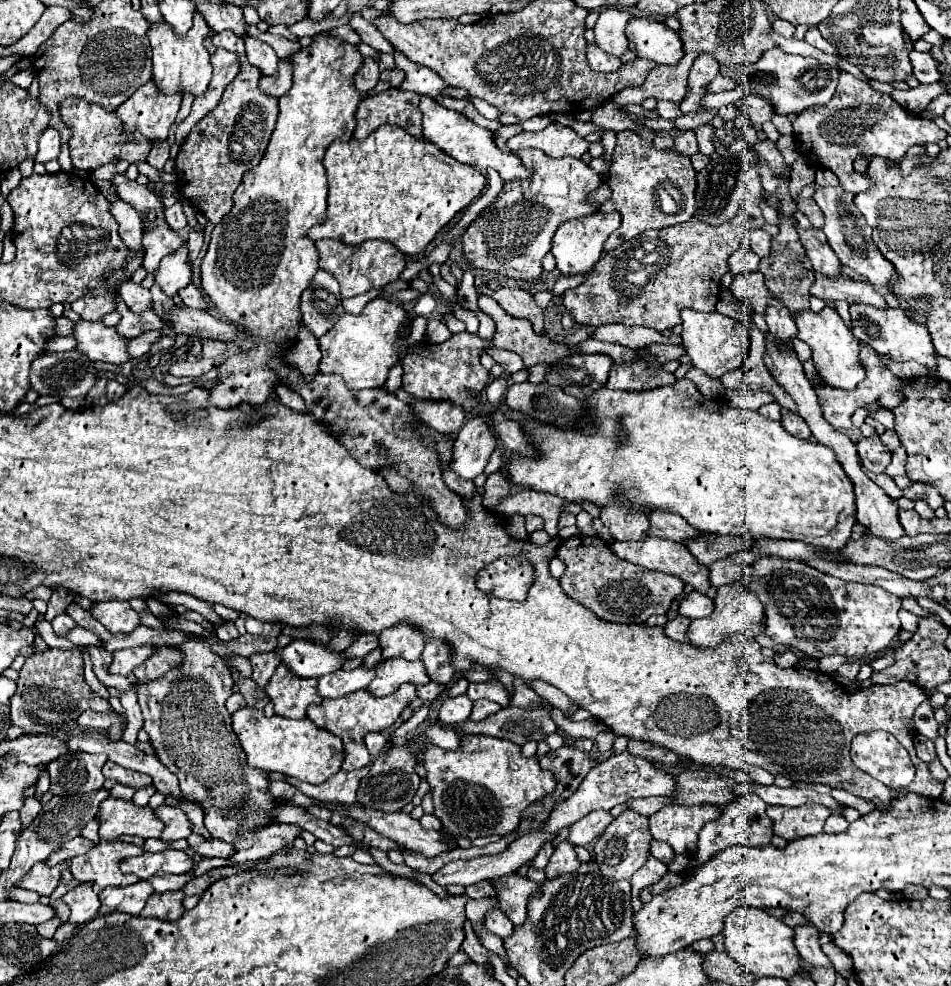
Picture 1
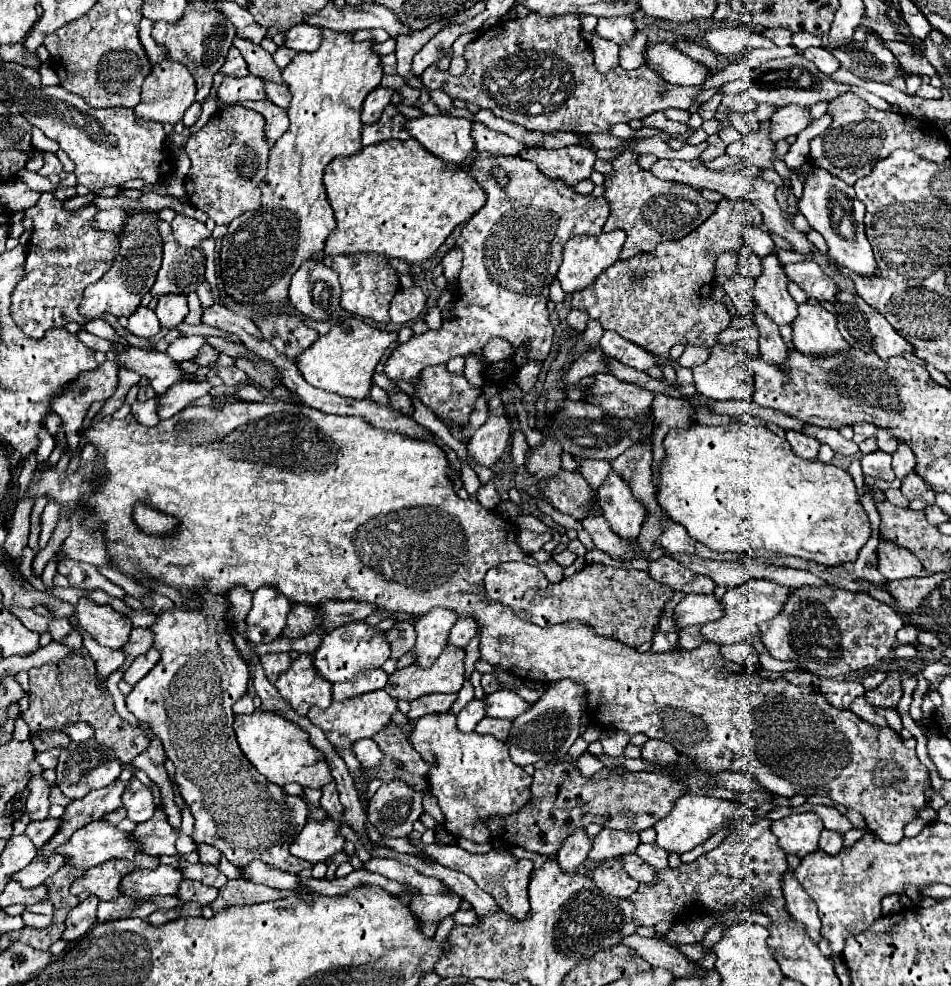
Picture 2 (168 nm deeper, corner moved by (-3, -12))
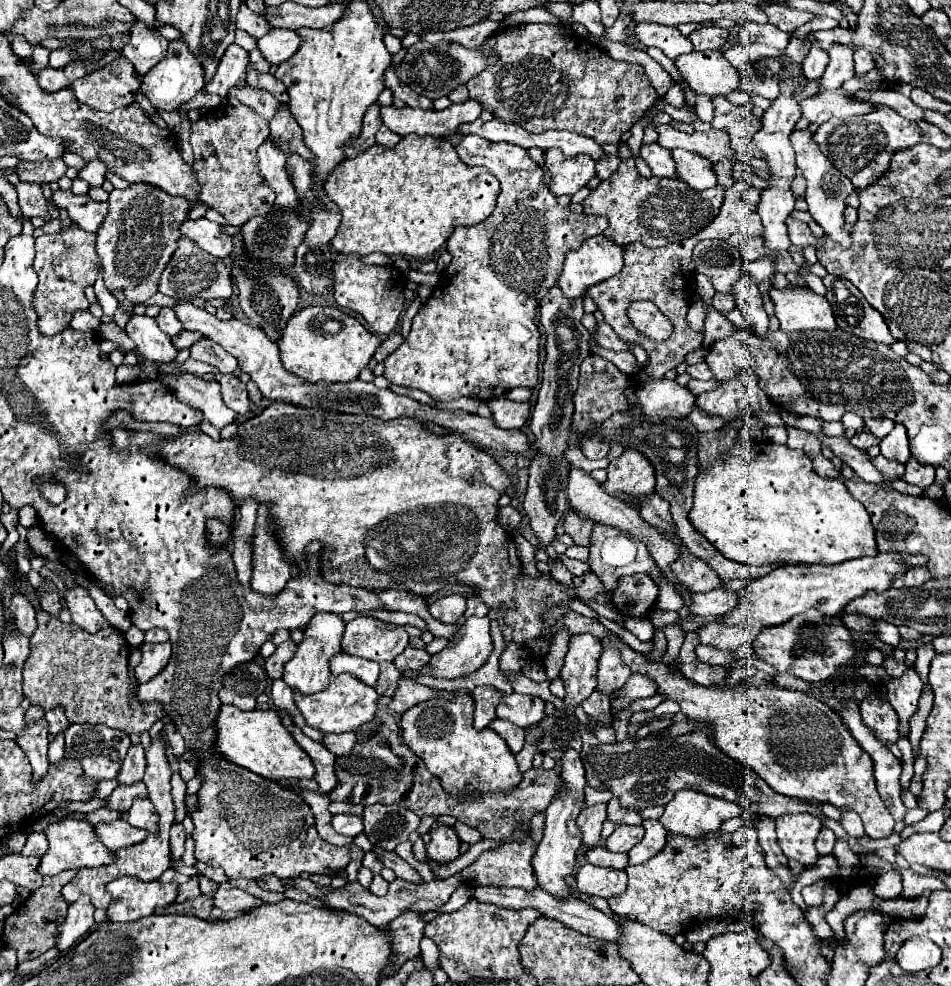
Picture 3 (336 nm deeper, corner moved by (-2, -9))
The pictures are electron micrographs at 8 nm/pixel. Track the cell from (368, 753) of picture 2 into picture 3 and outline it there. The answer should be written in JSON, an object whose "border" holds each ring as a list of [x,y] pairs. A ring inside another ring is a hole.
{"border":[[[324,733],[322,735],[322,745],[334,755],[348,755],[354,743],[356,743],[354,733]]]}

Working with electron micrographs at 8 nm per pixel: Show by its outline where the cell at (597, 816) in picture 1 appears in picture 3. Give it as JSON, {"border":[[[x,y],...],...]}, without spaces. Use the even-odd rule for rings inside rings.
{"border":[[[618,825],[616,831],[604,841],[604,847],[610,851],[628,853],[636,843],[640,843],[644,837],[644,827],[632,827],[632,825]]]}

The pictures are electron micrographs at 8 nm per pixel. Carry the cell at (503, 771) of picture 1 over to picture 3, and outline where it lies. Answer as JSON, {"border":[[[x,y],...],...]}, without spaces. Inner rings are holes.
{"border":[[[456,691],[452,699],[436,697],[422,701],[404,711],[404,717],[400,719],[404,743],[416,751],[416,755],[428,765],[428,771],[438,775],[446,791],[452,791],[452,795],[462,795],[468,785],[472,785],[480,795],[512,791],[522,779],[512,751],[508,751],[508,745],[496,731],[478,731],[472,723],[474,699],[468,691]]]}

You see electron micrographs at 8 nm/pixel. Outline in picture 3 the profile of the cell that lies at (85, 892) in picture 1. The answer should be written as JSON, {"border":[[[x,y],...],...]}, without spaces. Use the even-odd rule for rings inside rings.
{"border":[[[88,895],[80,897],[76,903],[68,909],[68,919],[60,925],[58,937],[56,937],[56,949],[68,951],[74,947],[88,931],[94,929],[94,905],[90,903]]]}

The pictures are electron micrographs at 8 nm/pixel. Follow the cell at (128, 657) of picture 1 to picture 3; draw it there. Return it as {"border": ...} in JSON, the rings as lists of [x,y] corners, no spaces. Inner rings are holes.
{"border":[[[142,643],[142,663],[134,669],[140,683],[154,679],[170,661],[170,643]]]}

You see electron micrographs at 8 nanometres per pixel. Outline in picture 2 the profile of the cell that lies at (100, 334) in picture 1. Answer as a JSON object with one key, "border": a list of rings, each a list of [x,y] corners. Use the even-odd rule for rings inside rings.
{"border":[[[125,346],[117,348],[117,352],[109,350],[105,356],[107,360],[115,360],[119,368],[127,368],[149,378],[149,384],[157,394],[165,394],[173,382],[185,378],[185,374],[177,368],[177,362],[157,350]]]}

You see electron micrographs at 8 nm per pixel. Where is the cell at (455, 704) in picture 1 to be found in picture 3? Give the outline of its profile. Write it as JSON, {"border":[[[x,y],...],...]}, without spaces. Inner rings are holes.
{"border":[[[476,687],[472,691],[476,711],[474,711],[474,727],[484,729],[490,721],[496,719],[496,705],[502,701],[502,691],[490,687]]]}

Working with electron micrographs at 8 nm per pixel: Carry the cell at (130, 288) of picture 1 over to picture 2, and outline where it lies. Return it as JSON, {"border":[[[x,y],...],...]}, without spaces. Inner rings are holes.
{"border":[[[139,306],[131,316],[129,316],[129,322],[127,322],[127,330],[135,336],[141,336],[141,338],[151,338],[159,332],[161,324],[157,322],[157,314],[155,310],[151,308],[145,308],[145,306]]]}

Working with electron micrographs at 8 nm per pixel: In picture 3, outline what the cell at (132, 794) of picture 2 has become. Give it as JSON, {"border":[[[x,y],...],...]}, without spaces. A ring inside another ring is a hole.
{"border":[[[136,799],[136,803],[128,811],[126,821],[132,827],[144,829],[144,831],[148,831],[152,835],[156,835],[156,831],[160,831],[158,829],[158,813],[156,813],[156,809],[154,809],[150,799]]]}

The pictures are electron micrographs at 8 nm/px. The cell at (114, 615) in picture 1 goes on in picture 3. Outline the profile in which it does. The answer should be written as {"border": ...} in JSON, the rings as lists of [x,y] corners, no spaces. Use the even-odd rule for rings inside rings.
{"border":[[[70,587],[64,593],[64,601],[66,607],[72,615],[72,621],[82,627],[88,633],[96,633],[98,629],[110,627],[110,623],[104,619],[104,615],[100,613],[100,609],[96,607],[96,603],[92,601],[92,597],[88,595],[86,589],[82,587]]]}

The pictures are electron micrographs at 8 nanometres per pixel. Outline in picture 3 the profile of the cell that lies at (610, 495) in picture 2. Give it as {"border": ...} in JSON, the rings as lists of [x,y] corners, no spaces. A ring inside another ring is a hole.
{"border":[[[624,449],[624,453],[610,461],[608,479],[604,483],[604,491],[628,505],[636,505],[640,497],[654,493],[656,477],[654,467],[636,449]]]}

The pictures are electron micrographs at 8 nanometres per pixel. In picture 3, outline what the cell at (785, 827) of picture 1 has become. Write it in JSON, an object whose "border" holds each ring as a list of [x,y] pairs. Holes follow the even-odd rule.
{"border":[[[808,813],[798,815],[780,815],[776,819],[776,833],[780,849],[788,859],[796,859],[802,865],[812,865],[818,859],[814,841],[822,821]]]}

